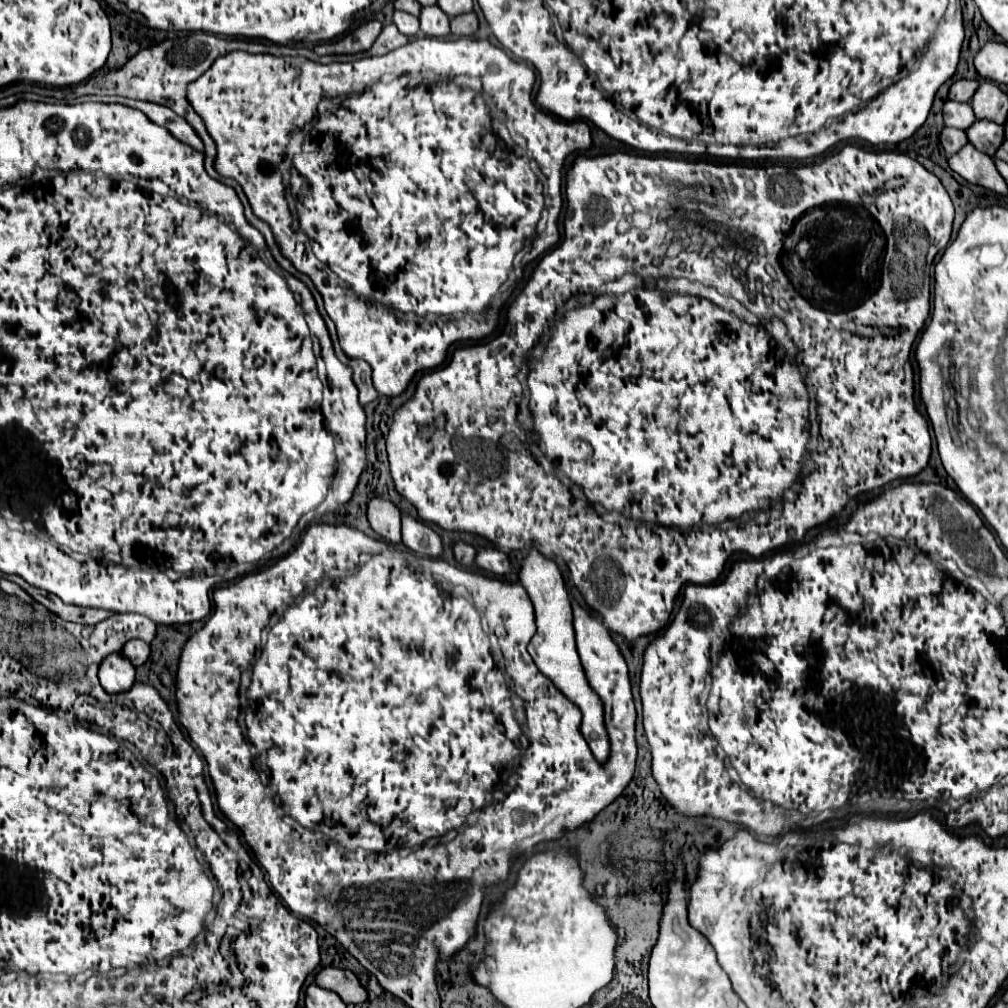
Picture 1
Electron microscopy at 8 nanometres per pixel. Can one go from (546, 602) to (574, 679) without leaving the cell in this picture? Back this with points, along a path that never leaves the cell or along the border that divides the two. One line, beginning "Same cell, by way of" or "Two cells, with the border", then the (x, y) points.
Same cell, by way of (557, 644)

